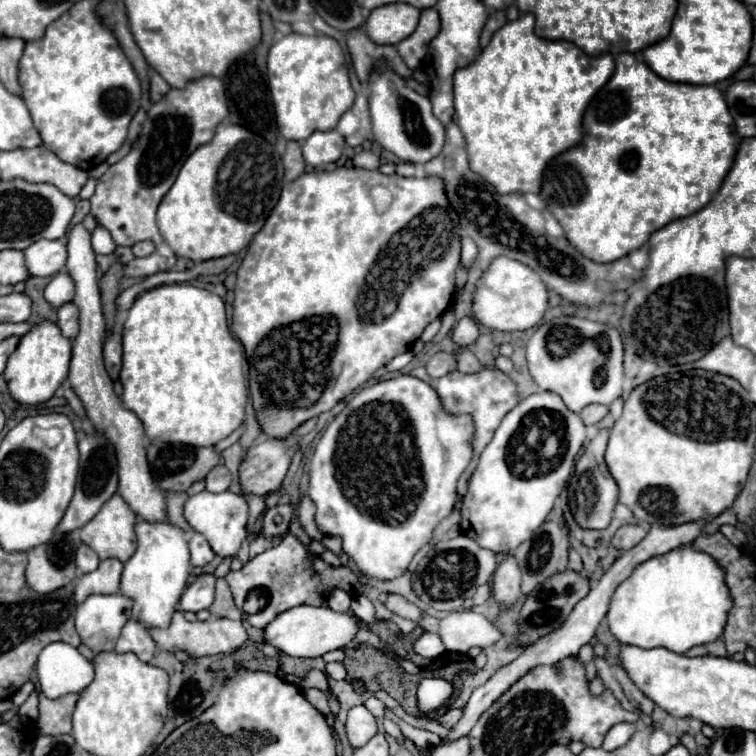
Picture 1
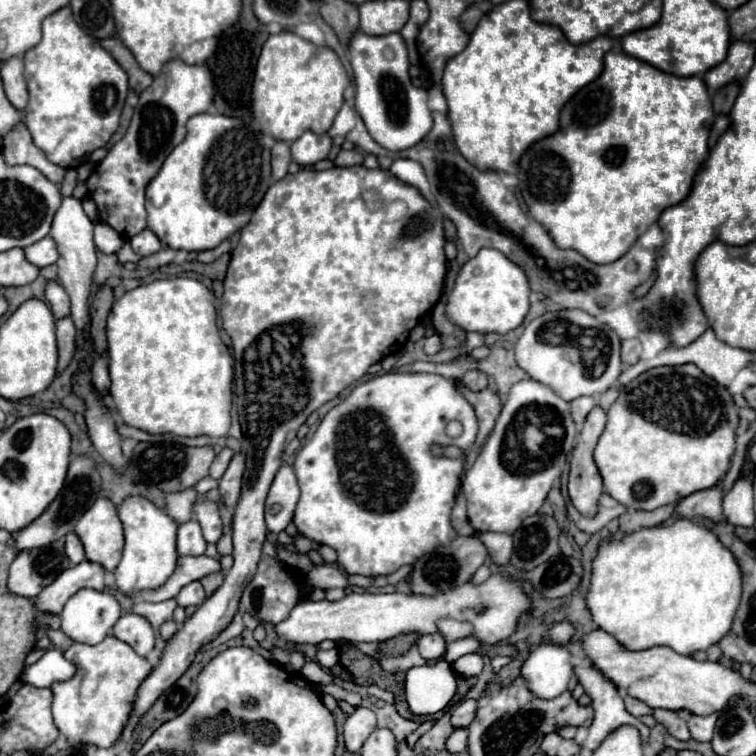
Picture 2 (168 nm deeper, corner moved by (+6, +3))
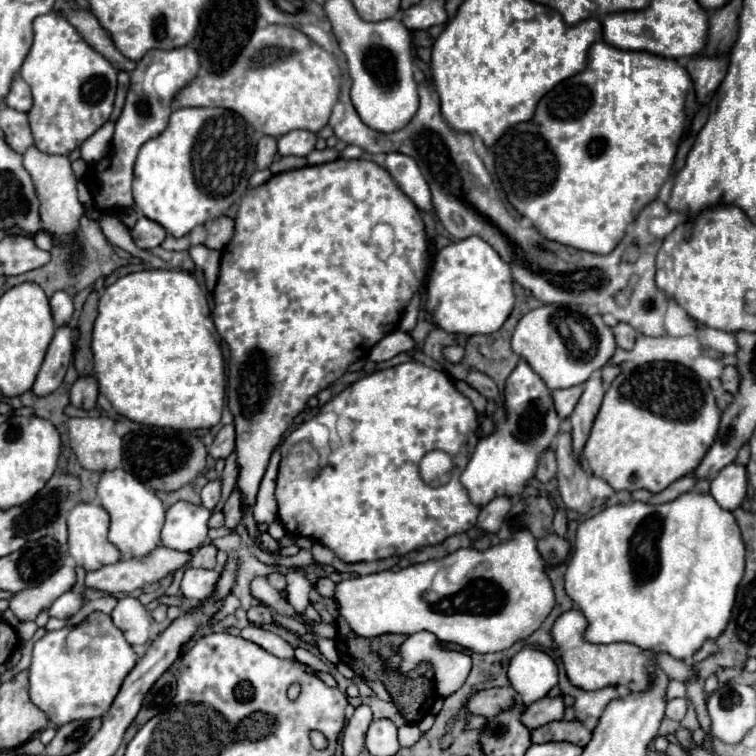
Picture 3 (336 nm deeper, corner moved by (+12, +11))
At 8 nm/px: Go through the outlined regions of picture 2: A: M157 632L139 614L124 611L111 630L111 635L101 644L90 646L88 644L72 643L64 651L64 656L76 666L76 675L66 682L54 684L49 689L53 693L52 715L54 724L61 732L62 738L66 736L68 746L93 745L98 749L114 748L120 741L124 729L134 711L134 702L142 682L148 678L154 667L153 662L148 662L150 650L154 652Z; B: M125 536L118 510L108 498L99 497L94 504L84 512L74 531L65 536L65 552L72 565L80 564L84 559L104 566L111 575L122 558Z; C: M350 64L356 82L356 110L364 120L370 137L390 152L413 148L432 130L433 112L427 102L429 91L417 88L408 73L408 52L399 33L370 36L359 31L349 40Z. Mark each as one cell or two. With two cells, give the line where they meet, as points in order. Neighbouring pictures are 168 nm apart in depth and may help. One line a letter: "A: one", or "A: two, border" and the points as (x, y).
A: two, border (111, 635), (127, 643), (140, 655), (147, 657)
B: two, border (72, 531), (81, 541), (86, 558)
C: one

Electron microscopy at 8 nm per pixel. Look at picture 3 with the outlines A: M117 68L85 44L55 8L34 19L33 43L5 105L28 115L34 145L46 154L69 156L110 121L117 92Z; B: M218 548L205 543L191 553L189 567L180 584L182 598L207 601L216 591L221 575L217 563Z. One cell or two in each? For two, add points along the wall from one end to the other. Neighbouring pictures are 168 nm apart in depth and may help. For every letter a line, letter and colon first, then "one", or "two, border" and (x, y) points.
A: two, border (19, 73), (30, 89), (32, 102), (27, 112)
B: two, border (189, 566), (203, 567), (217, 568)

